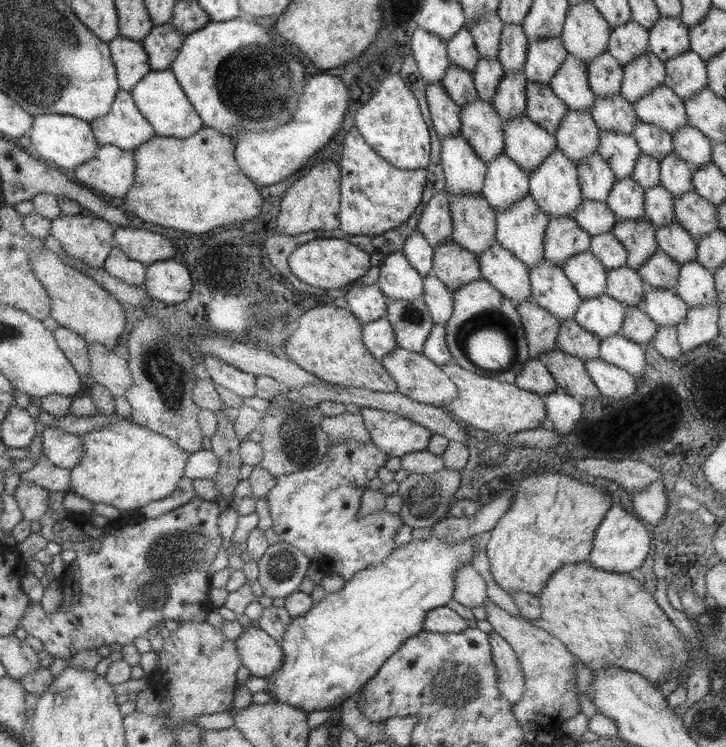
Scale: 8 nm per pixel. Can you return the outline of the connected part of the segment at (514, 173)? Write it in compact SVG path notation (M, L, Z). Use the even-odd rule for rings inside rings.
M502 151L487 164L486 178L482 194L492 205L494 212L510 207L514 201L530 193L530 176Z

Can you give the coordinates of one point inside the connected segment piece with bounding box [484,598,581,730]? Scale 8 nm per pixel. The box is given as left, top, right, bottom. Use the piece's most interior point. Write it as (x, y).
(551, 690)

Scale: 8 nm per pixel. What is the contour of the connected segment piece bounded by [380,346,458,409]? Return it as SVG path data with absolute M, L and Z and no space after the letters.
M397 346L380 361L383 368L397 383L397 391L408 398L447 409L448 403L458 397L458 388L454 382L423 352L415 353Z

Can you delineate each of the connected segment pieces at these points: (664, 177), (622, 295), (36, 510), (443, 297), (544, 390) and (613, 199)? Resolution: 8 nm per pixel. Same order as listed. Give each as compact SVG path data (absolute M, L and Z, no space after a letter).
M674 151L660 160L660 164L660 185L666 187L674 198L680 196L680 193L693 190L692 164L680 160Z
M622 266L616 270L608 271L605 294L629 306L637 306L647 293L645 281L640 274Z
M20 481L21 483L16 487L14 496L22 512L23 519L28 522L40 522L47 512L50 492L32 481Z
M433 273L423 278L423 282L424 290L421 299L428 306L434 325L445 325L453 314L453 292Z
M529 357L528 361L525 362L524 368L522 368L513 384L542 396L546 396L546 394L558 388L556 380L554 380L543 362L532 357Z
M631 176L617 178L605 202L618 220L645 218L645 188Z

